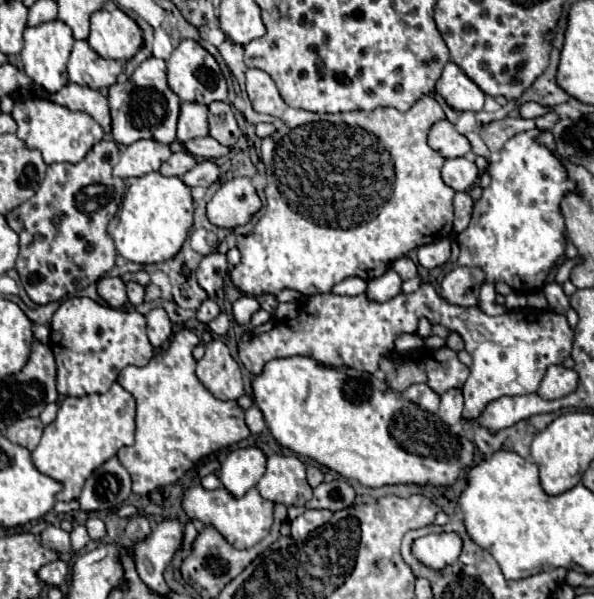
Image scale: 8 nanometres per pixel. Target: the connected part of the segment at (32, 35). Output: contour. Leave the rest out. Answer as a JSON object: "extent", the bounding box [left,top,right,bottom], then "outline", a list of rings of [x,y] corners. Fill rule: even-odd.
{"extent":[21,19,75,93],"outline":[[[55,19],[49,23],[37,25],[37,27],[29,27],[23,33],[23,37],[25,37],[25,47],[21,51],[21,61],[23,61],[23,69],[25,69],[27,77],[49,93],[61,91],[61,87],[67,85],[67,59],[73,49],[73,43],[75,43],[69,27],[65,23],[61,23],[59,19]]]}

